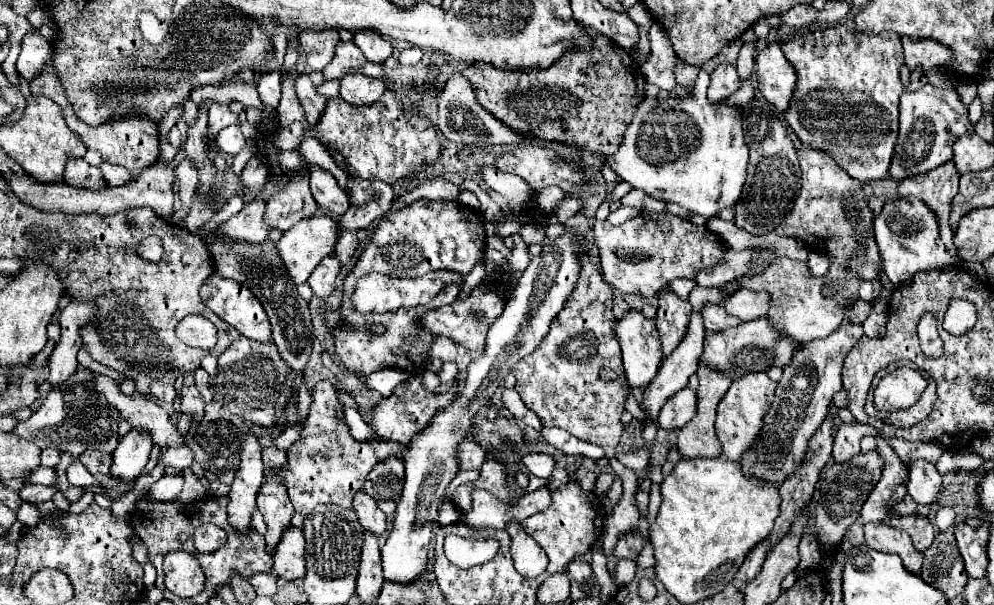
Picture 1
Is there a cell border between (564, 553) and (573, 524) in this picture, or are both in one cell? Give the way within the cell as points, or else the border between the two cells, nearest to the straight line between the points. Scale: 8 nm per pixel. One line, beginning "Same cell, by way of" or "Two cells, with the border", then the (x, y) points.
Same cell, by way of (572, 545)

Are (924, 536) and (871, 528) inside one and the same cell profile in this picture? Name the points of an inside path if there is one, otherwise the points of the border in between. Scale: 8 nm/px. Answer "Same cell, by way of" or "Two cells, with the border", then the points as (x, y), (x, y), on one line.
Two cells, with the border (887, 521), (894, 529), (906, 532), (911, 537), (914, 547), (918, 551), (923, 552)

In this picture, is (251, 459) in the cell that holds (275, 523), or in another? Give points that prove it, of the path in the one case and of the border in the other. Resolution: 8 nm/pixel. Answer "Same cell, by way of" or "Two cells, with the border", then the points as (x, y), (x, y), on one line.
Two cells, with the border (257, 507), (257, 494), (260, 490), (260, 487), (263, 485), (263, 482), (265, 482), (266, 480), (266, 469)

